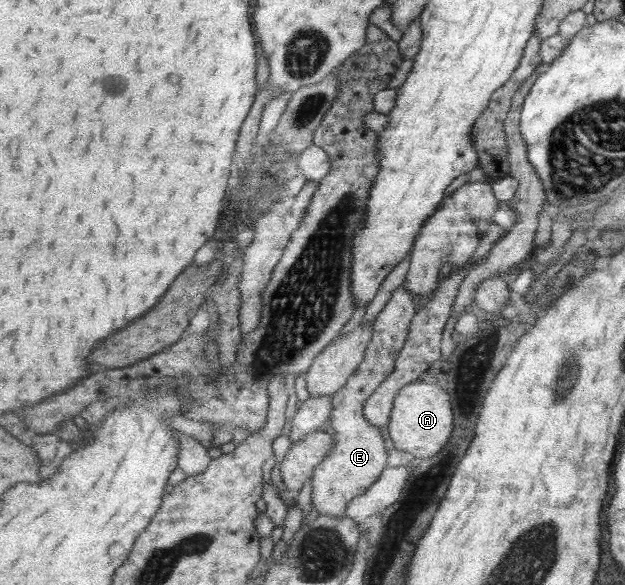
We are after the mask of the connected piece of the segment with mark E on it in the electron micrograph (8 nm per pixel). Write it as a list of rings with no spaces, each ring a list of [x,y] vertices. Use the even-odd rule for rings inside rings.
[[[400,285],[392,293],[388,303],[377,315],[374,323],[374,337],[367,345],[364,361],[358,370],[350,376],[347,384],[332,397],[333,412],[331,427],[336,431],[333,435],[337,444],[324,461],[317,465],[313,473],[311,501],[321,515],[343,517],[349,503],[361,496],[374,482],[380,479],[389,466],[389,450],[386,449],[380,428],[372,425],[365,415],[365,403],[369,397],[394,372],[401,349],[409,339],[410,329],[416,313],[412,295]]]

